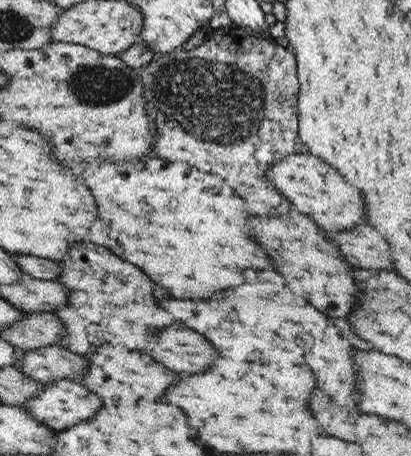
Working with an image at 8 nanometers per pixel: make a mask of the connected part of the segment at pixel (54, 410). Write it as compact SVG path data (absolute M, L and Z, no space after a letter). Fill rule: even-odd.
M57 379L45 383L43 389L27 399L25 405L21 407L39 425L53 431L59 431L89 418L99 408L99 404L101 404L101 400L76 380Z

